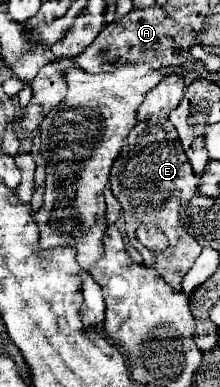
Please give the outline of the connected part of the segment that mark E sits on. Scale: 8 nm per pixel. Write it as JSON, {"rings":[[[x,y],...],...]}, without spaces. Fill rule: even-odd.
{"rings":[[[176,75],[164,77],[146,95],[144,103],[140,105],[138,123],[130,131],[126,145],[122,147],[110,173],[112,193],[116,195],[116,199],[120,201],[124,209],[126,233],[128,233],[130,245],[142,253],[144,265],[156,269],[160,277],[174,291],[182,291],[182,279],[202,251],[198,241],[192,235],[188,235],[188,231],[180,223],[180,207],[188,203],[196,193],[196,177],[192,173],[192,167],[188,165],[186,153],[182,151],[176,129],[168,119],[168,113],[182,101],[182,95],[184,95],[184,79]],[[142,223],[152,223],[158,229],[162,229],[170,245],[160,253],[140,245],[140,241],[136,239],[136,229]]]}

